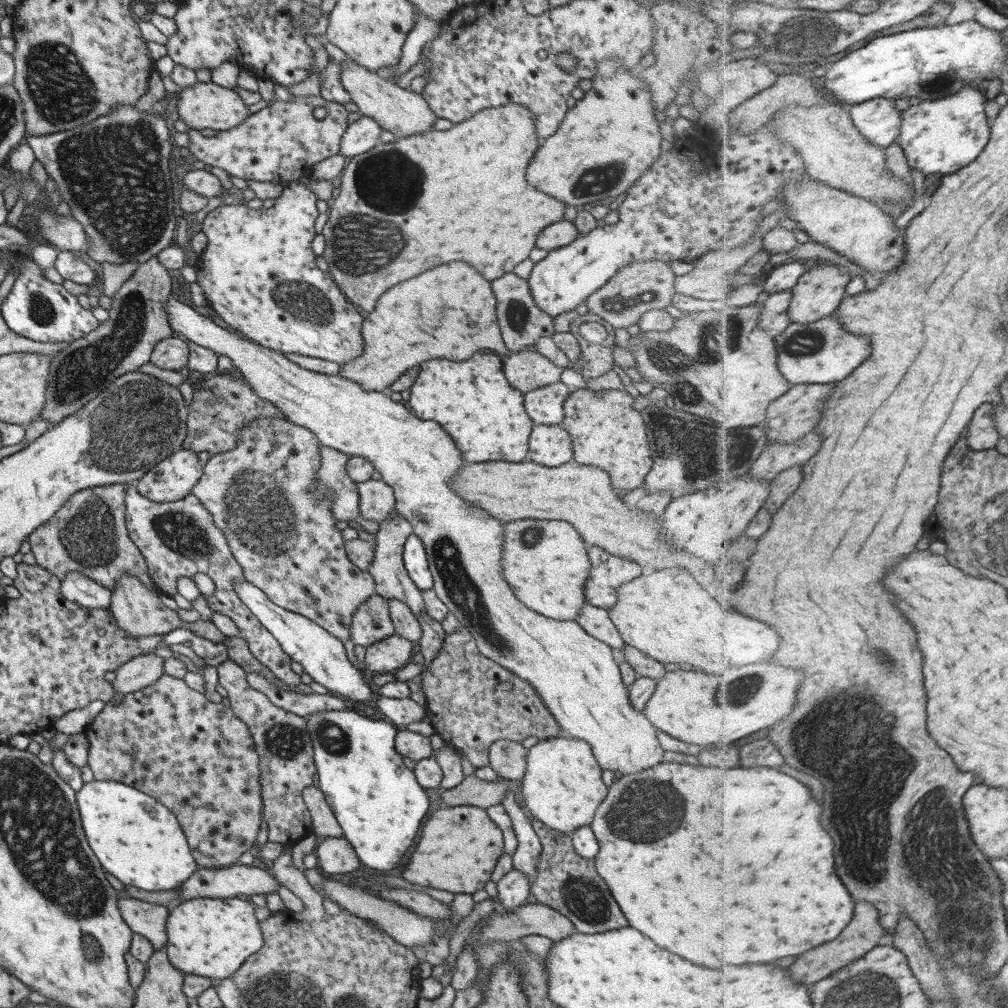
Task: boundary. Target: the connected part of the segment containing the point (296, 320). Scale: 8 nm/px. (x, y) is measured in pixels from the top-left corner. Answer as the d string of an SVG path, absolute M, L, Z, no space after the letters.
M309 178L305 180L293 180L290 183L284 184L281 194L274 199L274 203L270 208L251 209L245 205L218 205L213 210L209 211L203 218L201 225L196 228L207 237L207 246L199 254L197 261L194 264L196 282L199 288L203 291L207 300L207 307L216 312L235 331L244 335L247 339L258 343L261 346L271 348L279 353L293 353L301 356L312 356L321 360L335 362L337 364L347 363L351 359L355 359L361 351L363 351L363 340L361 340L361 323L363 318L355 310L353 303L350 303L343 293L337 288L335 282L329 272L321 271L315 266L315 254L311 251L311 241L315 237L314 220L317 218L317 209L315 202L317 200L315 194L309 188L304 186L304 183L309 183Z

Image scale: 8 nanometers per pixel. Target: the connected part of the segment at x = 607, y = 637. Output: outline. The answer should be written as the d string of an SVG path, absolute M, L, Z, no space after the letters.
M584 605L574 621L583 628L588 636L599 640L611 649L621 649L625 646L618 636L617 630L615 630L615 626L609 621L605 609Z

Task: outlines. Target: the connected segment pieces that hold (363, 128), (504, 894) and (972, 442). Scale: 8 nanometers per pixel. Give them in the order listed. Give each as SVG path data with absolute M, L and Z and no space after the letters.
M360 115L360 118L351 122L340 137L339 152L346 160L364 154L380 142L381 128L368 116Z
M509 870L496 882L497 902L503 906L503 910L512 913L518 907L530 901L529 880L525 874L517 870Z
M984 403L974 413L974 418L967 427L968 444L973 450L993 449L1000 437L995 424L995 405Z

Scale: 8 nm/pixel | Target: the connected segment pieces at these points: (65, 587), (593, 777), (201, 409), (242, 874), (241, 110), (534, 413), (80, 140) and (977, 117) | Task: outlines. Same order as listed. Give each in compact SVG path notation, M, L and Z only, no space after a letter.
M71 572L60 580L60 596L81 609L107 609L110 592L79 572Z
M560 734L549 739L539 739L526 750L525 770L520 780L519 792L527 812L532 814L533 818L553 830L569 835L579 826L588 826L601 800L605 798L607 786L601 780L601 773L602 770L591 752L591 747L585 740Z
M235 371L225 372L221 376L211 376L207 380L195 383L197 391L193 391L191 403L188 405L185 438L182 448L195 453L208 452L209 455L227 452L235 448L235 438L239 436L239 428L247 422L257 420L259 416L284 418L283 413L265 399L255 395L247 381Z
M237 862L227 867L209 869L199 867L180 886L179 896L175 897L173 904L181 904L183 900L191 900L191 898L231 898L239 896L239 894L246 894L247 896L253 894L266 895L269 892L276 892L280 884L267 871Z
M195 81L191 86L181 87L175 100L175 112L178 120L183 121L188 129L200 131L211 129L213 131L225 131L242 124L248 118L247 106L243 104L239 96L229 88L217 86L211 81L207 83Z
M561 381L527 391L523 394L523 408L533 425L557 425L563 419L563 403L570 389Z
M115 106L111 108L108 114L98 116L95 121L83 124L82 126L46 136L28 136L27 144L33 151L35 160L41 164L45 173L47 173L47 177L53 180L55 190L57 190L61 202L68 209L68 214L73 220L79 222L80 228L89 244L89 249L87 249L88 258L93 260L93 262L114 265L125 264L125 262L142 263L149 260L151 256L156 256L160 250L163 250L163 248L169 246L172 242L173 231L176 230L177 223L175 222L175 215L173 215L173 192L171 191L171 180L169 179L168 162L170 159L171 142L169 142L167 124L161 116L151 114L150 112L139 113L134 106Z
M975 85L964 86L958 94L939 100L914 101L902 112L901 135L897 143L905 150L911 169L923 176L940 173L942 176L959 172L967 164L975 162L989 143L989 118L985 114L988 100Z

